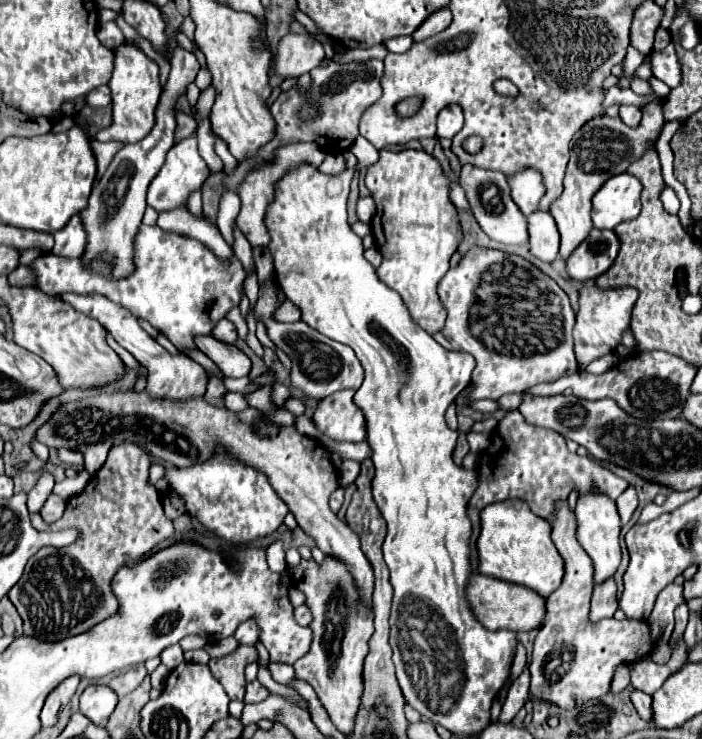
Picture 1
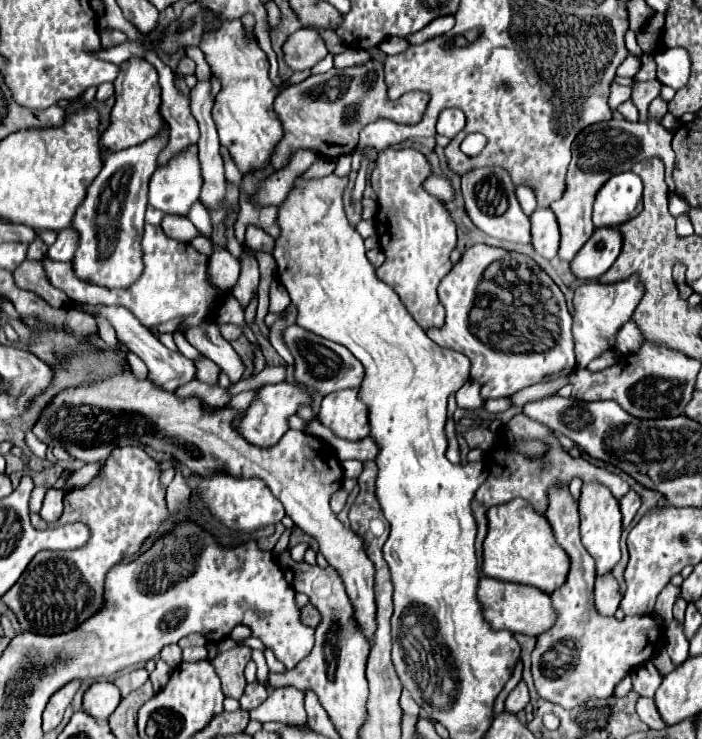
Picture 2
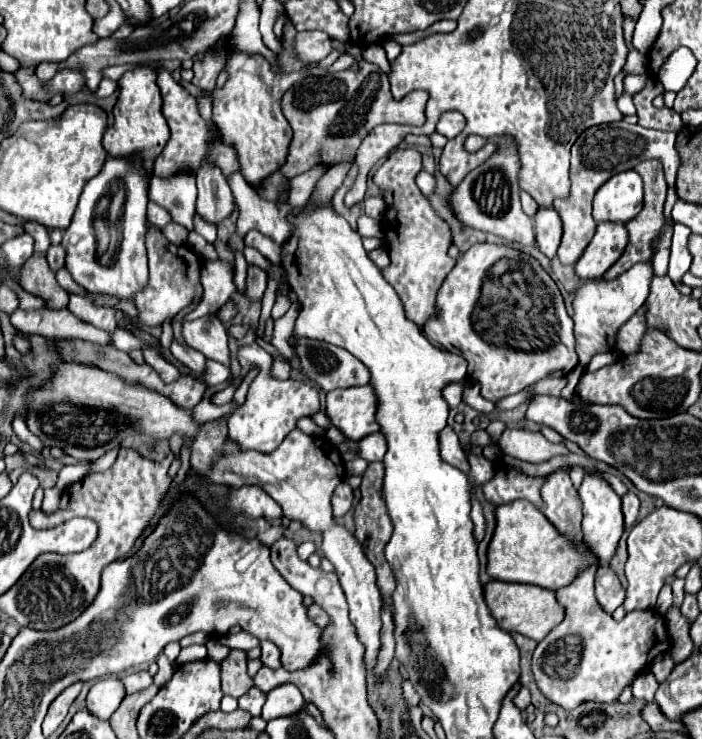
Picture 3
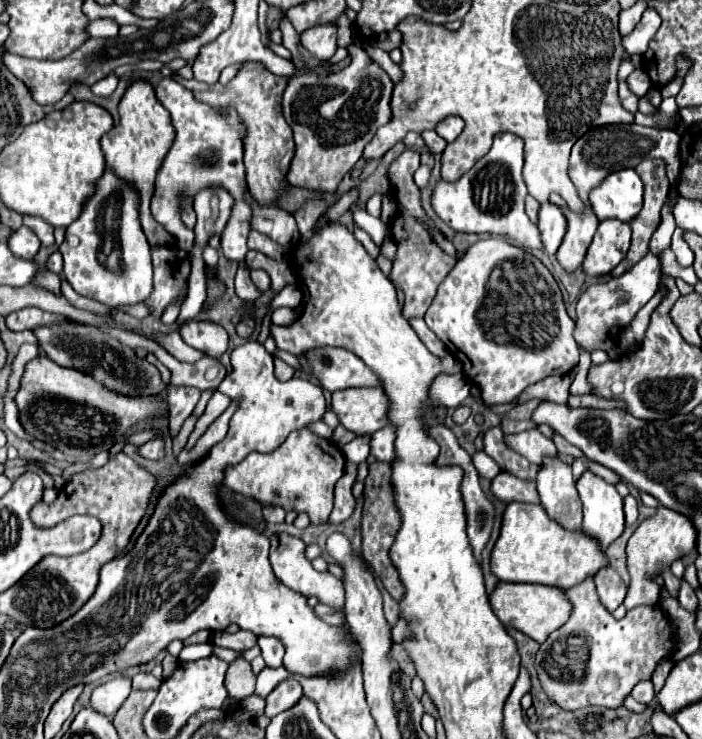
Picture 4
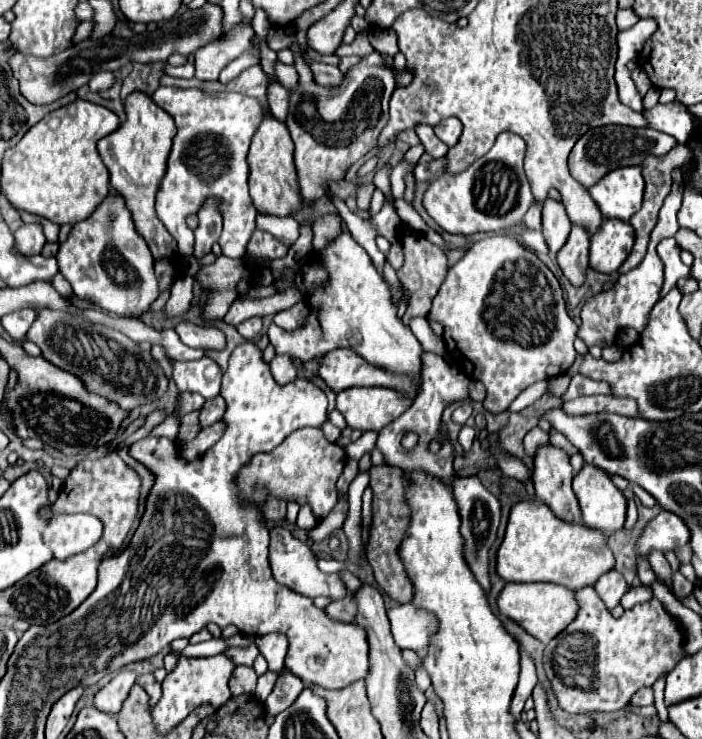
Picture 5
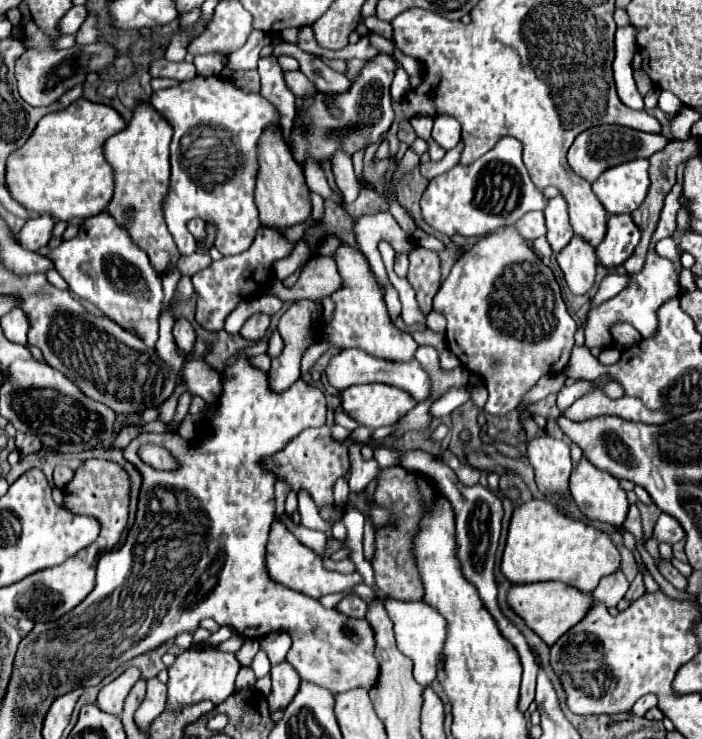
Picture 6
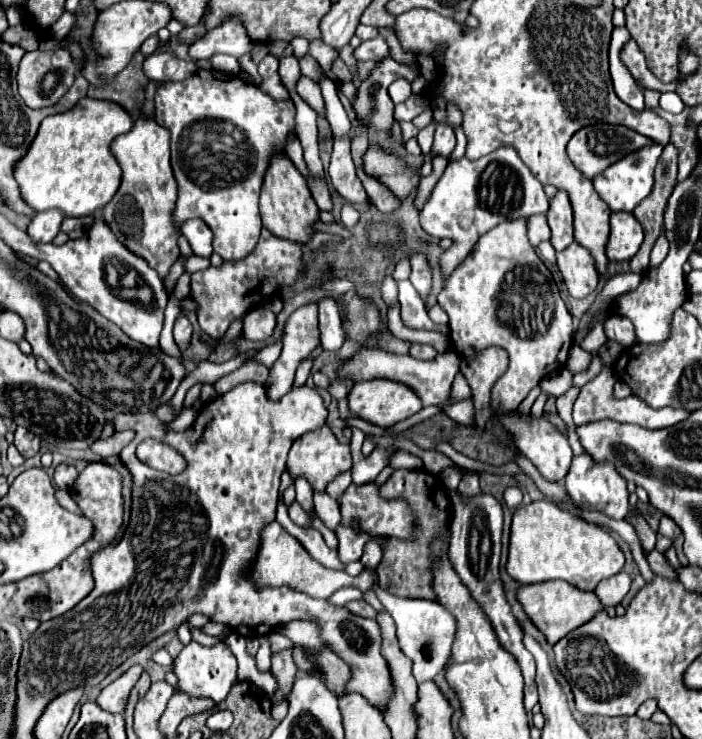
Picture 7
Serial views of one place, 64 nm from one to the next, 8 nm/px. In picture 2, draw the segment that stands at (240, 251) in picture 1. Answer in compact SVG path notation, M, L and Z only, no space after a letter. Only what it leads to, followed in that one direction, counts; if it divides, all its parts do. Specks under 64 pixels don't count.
M246 254L242 256L242 272L240 272L240 280L238 284L234 286L232 294L234 298L242 304L242 306L248 306L250 300L258 294L258 282L260 282L260 270L258 270L258 262L254 260L254 256Z

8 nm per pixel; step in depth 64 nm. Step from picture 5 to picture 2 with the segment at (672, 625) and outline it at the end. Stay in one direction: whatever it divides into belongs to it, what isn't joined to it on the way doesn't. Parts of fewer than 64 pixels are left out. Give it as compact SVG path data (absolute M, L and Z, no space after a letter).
M568 484L550 488L550 502L544 516L548 518L556 540L568 552L572 568L564 586L552 592L552 602L558 612L556 624L544 632L532 652L534 686L542 698L560 704L566 710L578 706L580 700L608 698L614 694L618 682L640 664L652 660L664 646L666 638L654 616L626 616L622 622L616 618L600 616L594 608L592 584L596 568L592 556L580 542L580 516L578 502L572 498Z

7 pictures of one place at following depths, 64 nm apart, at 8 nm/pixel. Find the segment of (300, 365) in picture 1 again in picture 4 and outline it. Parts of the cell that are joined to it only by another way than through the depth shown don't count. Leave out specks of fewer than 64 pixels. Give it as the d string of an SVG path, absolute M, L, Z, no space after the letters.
M316 348L306 354L312 374L330 390L344 390L352 386L380 386L380 378L350 350L344 348Z

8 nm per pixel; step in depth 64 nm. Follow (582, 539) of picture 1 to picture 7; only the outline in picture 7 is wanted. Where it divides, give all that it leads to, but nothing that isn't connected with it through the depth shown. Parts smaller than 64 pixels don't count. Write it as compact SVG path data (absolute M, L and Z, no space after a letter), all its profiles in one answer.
M580 454L572 458L572 466L564 478L566 482L566 490L570 494L570 498L580 504L582 508L588 510L602 510L604 514L608 514L614 520L624 520L624 516L630 510L628 504L628 488L626 488L626 480L618 474L616 466L610 462L596 462L590 454Z

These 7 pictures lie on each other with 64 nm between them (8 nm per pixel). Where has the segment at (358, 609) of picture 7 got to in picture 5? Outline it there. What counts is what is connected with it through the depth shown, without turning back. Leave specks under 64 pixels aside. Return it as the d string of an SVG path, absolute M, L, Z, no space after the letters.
M348 592L344 598L332 602L328 608L324 608L324 612L334 620L352 622L356 618L356 606L352 604L352 592Z

